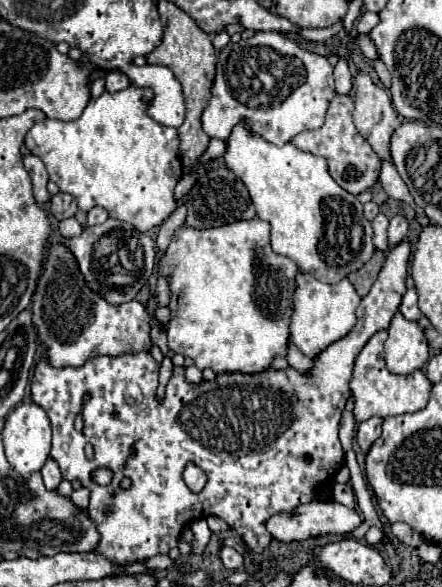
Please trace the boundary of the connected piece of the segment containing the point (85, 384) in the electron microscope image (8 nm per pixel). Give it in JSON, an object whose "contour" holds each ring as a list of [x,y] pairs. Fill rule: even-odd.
{"contour":[[[401,240],[395,248],[389,250],[385,262],[383,262],[383,268],[379,272],[379,278],[375,280],[373,288],[369,290],[369,294],[361,300],[359,308],[357,308],[357,324],[353,326],[353,330],[343,338],[343,340],[337,340],[335,344],[331,344],[327,350],[323,350],[317,358],[315,358],[315,368],[309,376],[303,376],[299,374],[295,368],[287,368],[287,370],[267,370],[267,372],[261,372],[261,374],[219,374],[213,382],[201,382],[201,384],[189,384],[185,380],[185,370],[181,366],[175,366],[173,368],[173,378],[169,380],[167,388],[165,388],[165,396],[163,400],[157,398],[155,390],[157,390],[157,384],[159,384],[159,364],[153,360],[151,354],[147,352],[141,352],[141,354],[125,354],[125,356],[95,356],[91,360],[85,362],[85,366],[81,368],[51,368],[47,364],[47,358],[41,358],[35,366],[35,374],[31,378],[31,400],[35,404],[39,404],[47,416],[49,416],[49,422],[51,422],[51,430],[53,430],[53,446],[51,446],[51,458],[59,464],[61,468],[61,474],[63,478],[67,478],[69,482],[73,480],[79,480],[89,492],[91,492],[91,500],[89,500],[89,518],[93,520],[93,524],[97,526],[97,532],[101,536],[97,548],[93,550],[95,554],[101,554],[105,556],[107,560],[111,560],[113,564],[117,566],[127,566],[127,564],[133,564],[137,560],[143,560],[143,558],[151,558],[155,554],[167,554],[171,548],[177,546],[177,540],[179,540],[179,534],[183,532],[183,528],[187,524],[191,524],[193,520],[197,518],[207,518],[207,516],[217,516],[221,520],[225,520],[239,536],[241,540],[245,542],[245,546],[255,552],[255,554],[261,554],[269,542],[273,540],[273,536],[269,534],[269,530],[265,528],[265,522],[279,514],[279,512],[293,512],[299,504],[309,504],[311,500],[315,500],[315,488],[325,482],[327,478],[335,476],[337,470],[341,468],[343,464],[343,448],[341,448],[341,442],[339,442],[339,420],[341,420],[341,412],[343,412],[343,406],[351,394],[351,388],[349,388],[349,382],[351,382],[351,374],[353,374],[353,362],[357,358],[357,354],[361,352],[361,348],[367,344],[367,340],[387,328],[391,324],[391,318],[397,314],[399,310],[399,304],[401,304],[401,298],[405,294],[405,278],[407,278],[407,264],[409,264],[409,254],[411,254],[411,244],[409,240]],[[81,414],[83,418],[83,430],[75,430],[75,418]],[[91,444],[93,448],[93,460],[89,460],[85,456],[85,446]],[[193,462],[197,464],[205,474],[207,474],[207,484],[203,486],[203,490],[199,494],[191,492],[187,488],[185,482],[179,482],[179,476],[183,474],[185,466]],[[97,466],[105,466],[109,470],[113,470],[113,480],[111,484],[107,486],[99,486],[91,480],[91,470],[95,470]],[[123,478],[129,478],[131,480],[131,486],[127,490],[119,488],[121,486],[121,480]]]}

